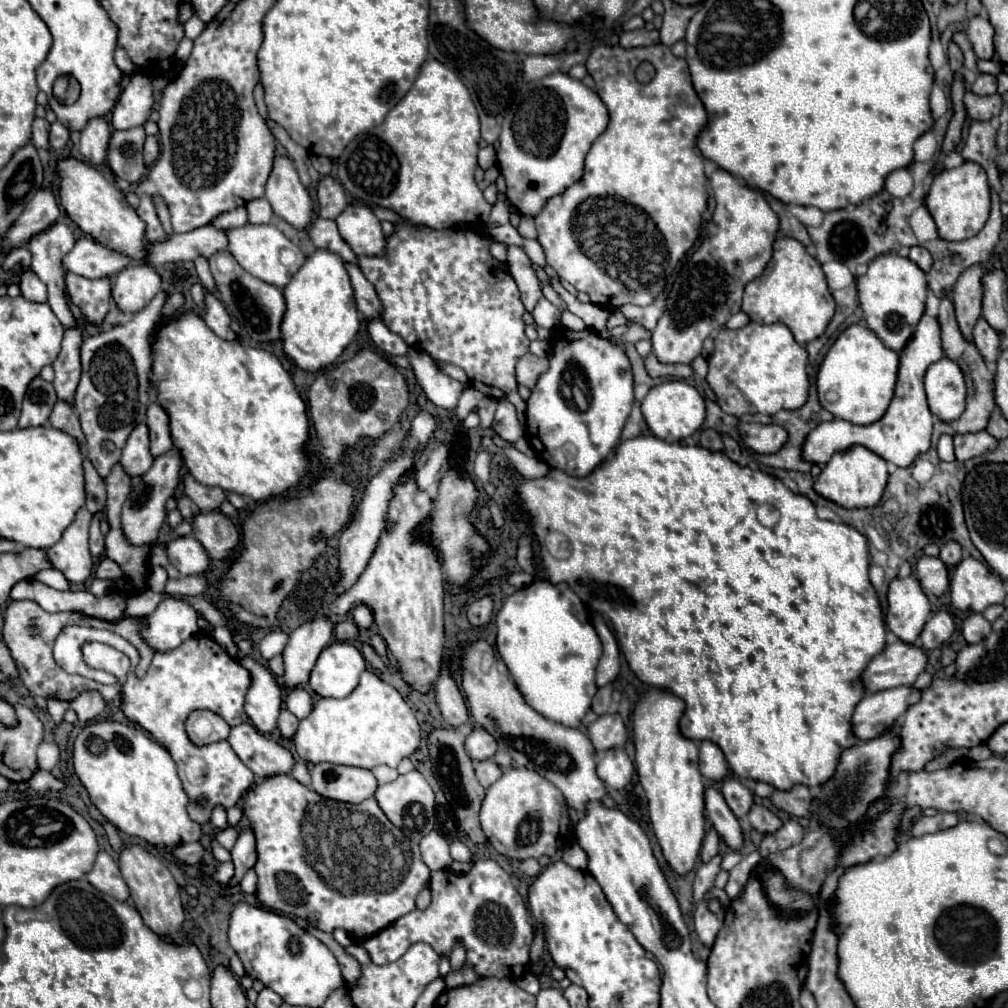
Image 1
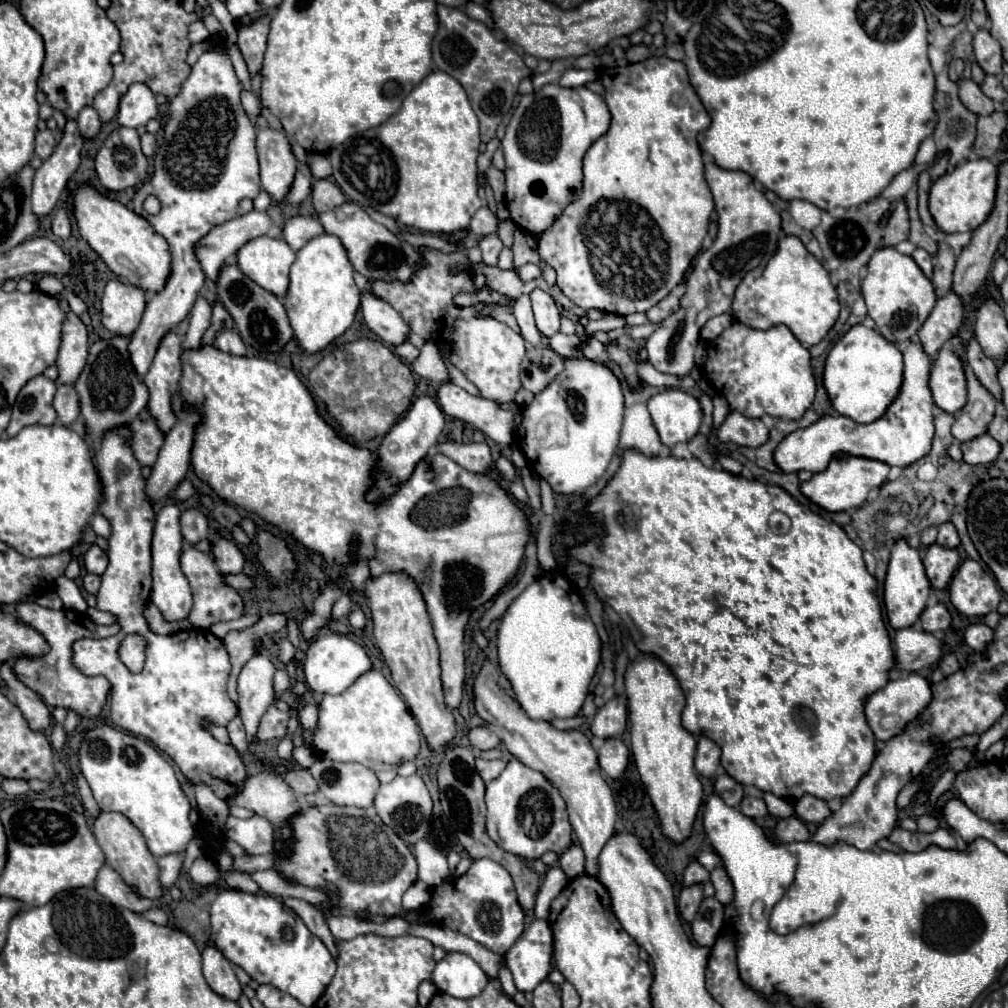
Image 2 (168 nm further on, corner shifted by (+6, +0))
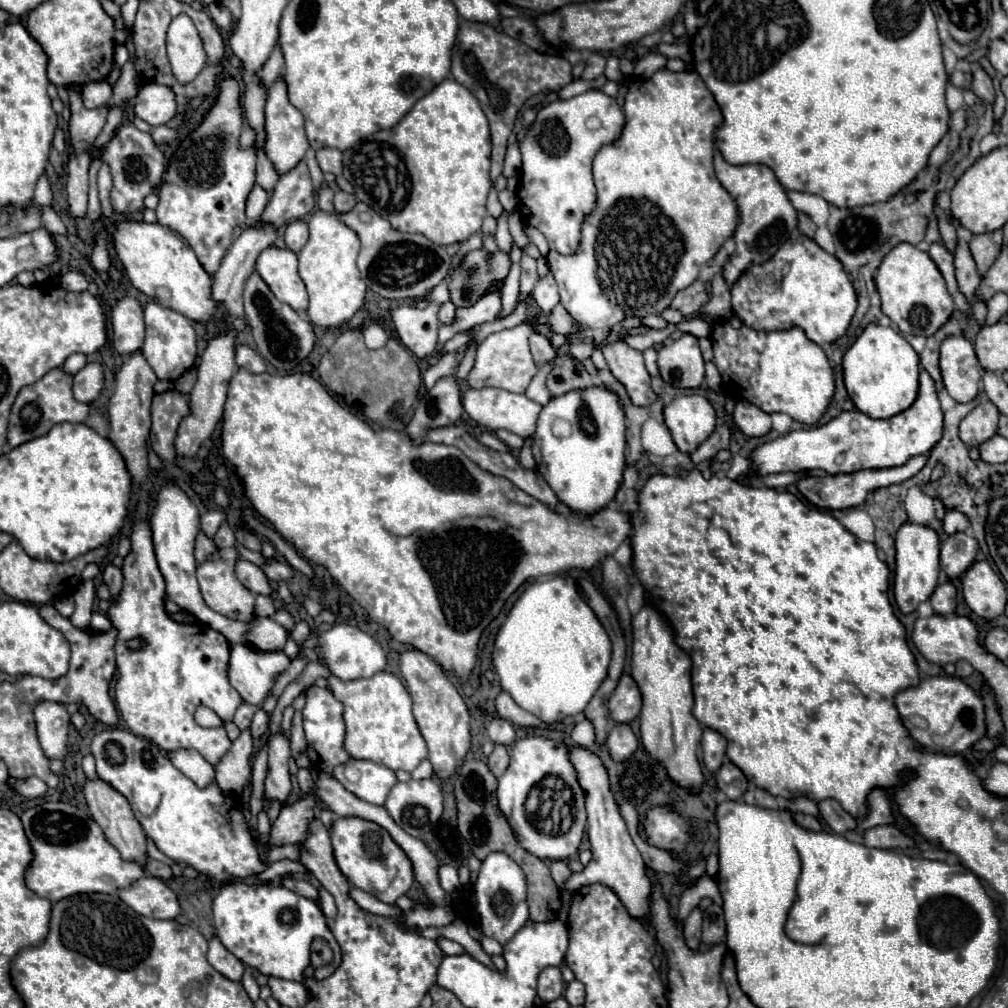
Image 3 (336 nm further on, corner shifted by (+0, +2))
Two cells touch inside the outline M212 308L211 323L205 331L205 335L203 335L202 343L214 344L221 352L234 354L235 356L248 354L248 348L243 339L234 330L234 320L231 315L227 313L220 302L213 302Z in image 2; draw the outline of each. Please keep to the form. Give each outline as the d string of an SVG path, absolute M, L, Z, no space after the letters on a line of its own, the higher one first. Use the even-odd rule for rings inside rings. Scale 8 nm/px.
M213 302L212 308L213 315L211 317L211 323L202 338L202 343L204 344L214 344L216 332L224 329L234 329L233 318L231 318L231 315L227 313L227 310L224 309L220 302Z
M224 329L216 332L214 346L219 348L221 352L234 354L235 356L248 354L248 348L243 342L243 339L240 338L239 333L234 329Z

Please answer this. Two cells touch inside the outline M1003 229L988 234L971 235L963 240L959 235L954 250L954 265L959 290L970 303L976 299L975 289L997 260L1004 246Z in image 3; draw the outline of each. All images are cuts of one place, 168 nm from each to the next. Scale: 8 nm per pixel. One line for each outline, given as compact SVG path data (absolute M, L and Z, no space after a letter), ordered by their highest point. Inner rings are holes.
M1003 229L988 234L971 235L968 244L975 260L978 274L982 275L991 268L1004 246Z
M959 235L957 240L957 247L954 250L954 265L959 290L970 303L974 302L976 299L975 289L981 282L982 275L978 274L968 240L967 238L963 240L963 235Z

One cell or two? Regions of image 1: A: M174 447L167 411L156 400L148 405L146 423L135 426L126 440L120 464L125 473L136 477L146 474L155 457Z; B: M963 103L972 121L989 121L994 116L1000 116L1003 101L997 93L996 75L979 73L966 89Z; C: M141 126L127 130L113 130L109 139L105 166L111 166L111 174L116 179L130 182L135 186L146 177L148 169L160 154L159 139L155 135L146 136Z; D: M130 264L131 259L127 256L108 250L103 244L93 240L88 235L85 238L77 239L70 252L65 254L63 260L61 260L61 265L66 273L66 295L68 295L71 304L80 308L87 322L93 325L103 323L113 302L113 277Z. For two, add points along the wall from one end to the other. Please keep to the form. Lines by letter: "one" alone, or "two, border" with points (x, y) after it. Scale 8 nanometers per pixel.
A: two, border (146, 422), (150, 453), (154, 457)
B: two, border (968, 86), (978, 94), (996, 93)
C: two, border (146, 136), (143, 142), (142, 155), (148, 168)
D: two, border (66, 273), (76, 273), (91, 279), (104, 276), (112, 278)

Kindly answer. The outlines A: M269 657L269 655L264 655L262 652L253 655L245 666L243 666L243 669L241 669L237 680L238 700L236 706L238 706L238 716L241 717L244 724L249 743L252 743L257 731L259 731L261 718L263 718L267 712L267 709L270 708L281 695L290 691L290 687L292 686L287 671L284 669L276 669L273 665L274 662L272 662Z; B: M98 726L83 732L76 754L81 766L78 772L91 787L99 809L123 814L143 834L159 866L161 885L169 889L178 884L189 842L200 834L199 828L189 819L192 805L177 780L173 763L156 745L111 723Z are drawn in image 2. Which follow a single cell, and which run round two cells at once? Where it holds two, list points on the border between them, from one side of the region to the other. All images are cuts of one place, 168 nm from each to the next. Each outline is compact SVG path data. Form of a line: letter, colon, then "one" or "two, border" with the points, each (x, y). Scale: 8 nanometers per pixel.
A: two, border (276, 669), (272, 678), (276, 698)
B: two, border (184, 851), (166, 853), (156, 859)

